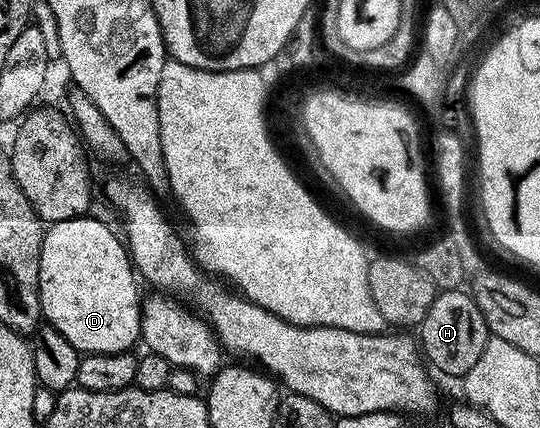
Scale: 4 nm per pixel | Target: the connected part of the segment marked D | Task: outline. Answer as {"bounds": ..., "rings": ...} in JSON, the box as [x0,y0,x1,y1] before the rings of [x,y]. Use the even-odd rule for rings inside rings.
{"bounds":[40,217,143,355],"rings":[[[78,217],[71,220],[63,220],[60,223],[52,223],[43,232],[43,244],[40,251],[40,309],[42,311],[42,318],[46,320],[50,326],[56,327],[58,331],[63,334],[65,341],[69,341],[81,353],[90,353],[93,355],[116,355],[122,351],[130,352],[131,346],[134,343],[138,344],[141,339],[141,332],[139,326],[143,320],[143,313],[141,310],[141,298],[139,299],[139,287],[135,284],[137,280],[137,272],[129,258],[128,252],[120,243],[115,243],[115,235],[109,228],[103,227],[103,223],[99,219],[91,219],[92,217]]]}

